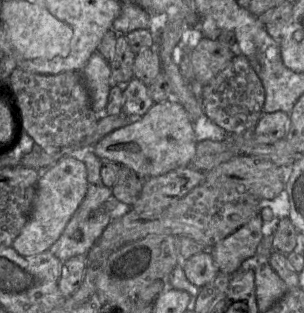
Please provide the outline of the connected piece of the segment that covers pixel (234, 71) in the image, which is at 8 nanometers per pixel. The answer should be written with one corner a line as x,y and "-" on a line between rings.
236,53
227,67
203,89
203,109
207,117
229,135
249,132
262,115
265,89
246,56

